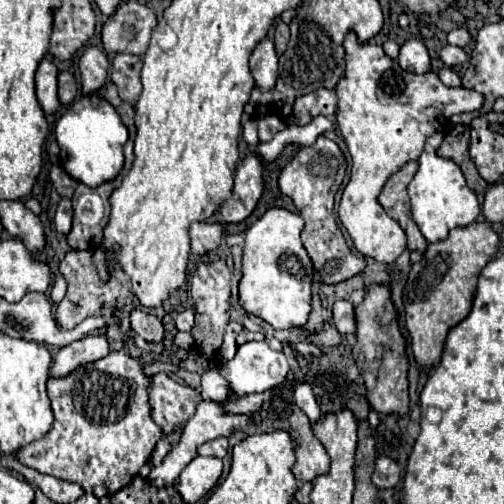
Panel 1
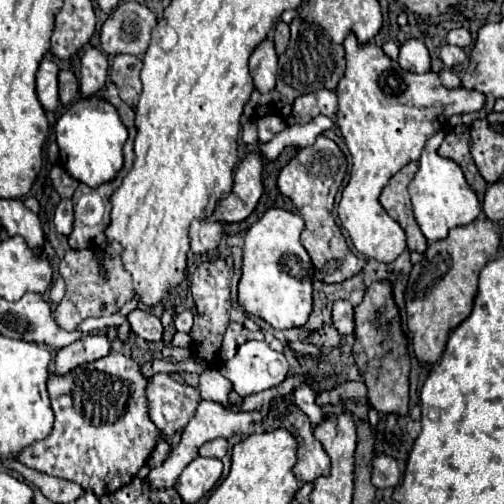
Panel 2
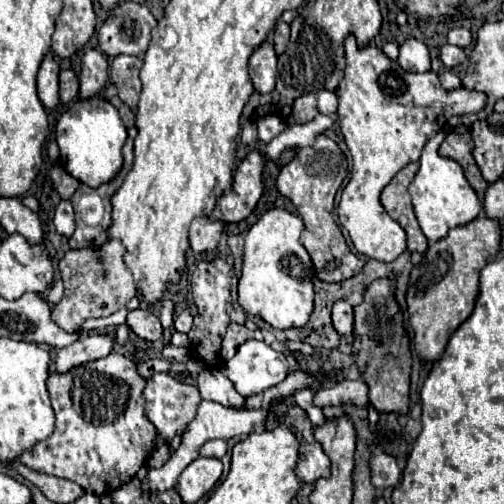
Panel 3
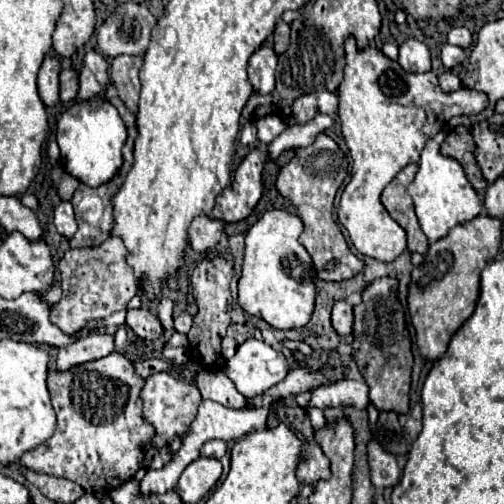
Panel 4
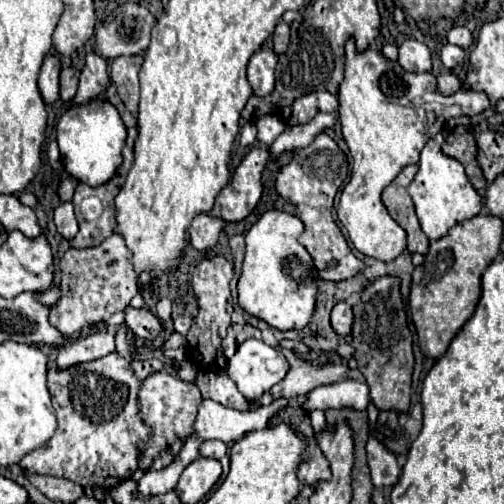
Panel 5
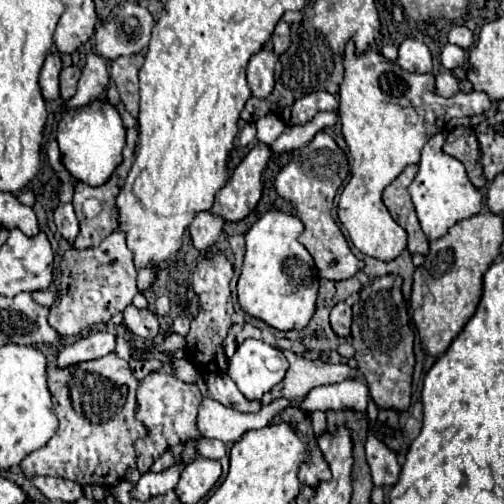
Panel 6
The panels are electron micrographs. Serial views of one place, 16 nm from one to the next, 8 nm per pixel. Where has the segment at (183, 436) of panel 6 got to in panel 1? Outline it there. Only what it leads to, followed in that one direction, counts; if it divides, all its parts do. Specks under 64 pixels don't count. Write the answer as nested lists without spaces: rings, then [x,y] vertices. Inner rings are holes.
[[[154,374],[150,388],[152,418],[164,432],[172,432],[186,424],[202,402],[202,396],[188,386],[180,386],[166,374]]]

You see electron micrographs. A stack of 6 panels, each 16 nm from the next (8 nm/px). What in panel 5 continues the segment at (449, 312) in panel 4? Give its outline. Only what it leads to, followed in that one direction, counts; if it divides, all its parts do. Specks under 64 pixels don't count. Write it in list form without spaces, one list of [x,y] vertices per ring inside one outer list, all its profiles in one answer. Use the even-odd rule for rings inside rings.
[[[478,214],[472,220],[456,224],[444,238],[432,242],[424,264],[414,268],[408,304],[418,346],[424,356],[440,358],[454,334],[474,314],[480,298],[480,276],[484,268],[498,256],[500,242],[502,220],[490,214]]]

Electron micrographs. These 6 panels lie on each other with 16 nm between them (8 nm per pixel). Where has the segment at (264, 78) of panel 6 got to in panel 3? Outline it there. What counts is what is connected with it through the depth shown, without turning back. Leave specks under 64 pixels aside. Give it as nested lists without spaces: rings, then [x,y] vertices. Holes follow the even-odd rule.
[[[264,40],[250,56],[250,78],[260,94],[272,92],[276,82],[276,52],[274,46]]]

